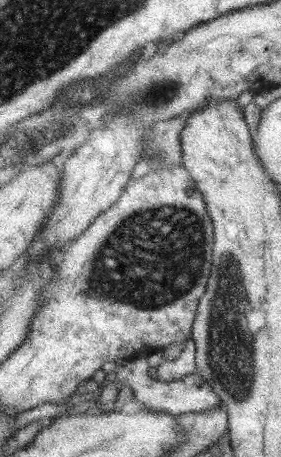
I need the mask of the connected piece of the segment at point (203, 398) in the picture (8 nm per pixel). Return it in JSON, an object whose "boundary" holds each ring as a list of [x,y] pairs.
{"boundary":[[[146,355],[128,359],[117,367],[115,383],[124,385],[128,392],[133,393],[135,400],[143,404],[145,409],[159,413],[169,413],[175,416],[186,412],[203,412],[213,407],[221,407],[219,397],[211,390],[199,372],[195,371],[176,381],[163,382],[147,366]]]}

